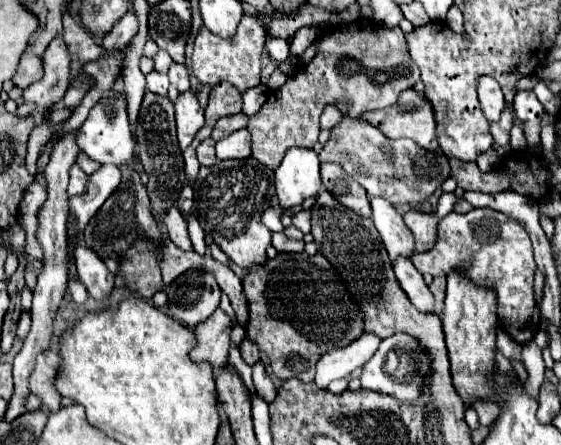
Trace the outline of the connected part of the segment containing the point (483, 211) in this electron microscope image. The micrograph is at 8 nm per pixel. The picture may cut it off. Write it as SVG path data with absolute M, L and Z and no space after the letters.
M473 208L467 214L457 214L457 212L447 214L439 224L439 240L437 240L435 248L429 250L429 252L423 252L423 254L415 254L413 264L423 274L431 274L431 276L445 276L445 274L449 274L449 270L459 270L473 284L495 290L497 304L499 304L501 328L517 344L525 346L539 332L541 314L539 314L539 308L537 308L537 302L535 302L535 296L533 296L533 274L535 274L537 266L535 266L535 260L533 260L531 240L529 240L527 230L521 224L507 218L505 214L495 212L491 208Z

